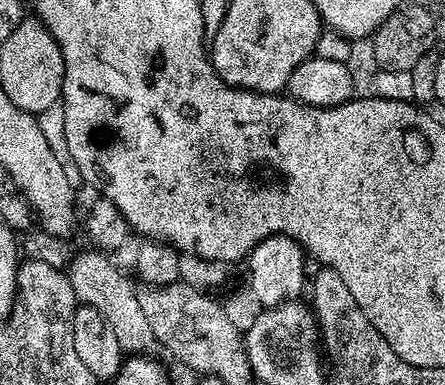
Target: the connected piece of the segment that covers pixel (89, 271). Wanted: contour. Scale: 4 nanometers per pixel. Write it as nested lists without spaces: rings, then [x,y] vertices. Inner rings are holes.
[[[89,251],[78,255],[66,270],[77,303],[101,312],[110,328],[113,328],[118,346],[125,354],[152,356],[160,352],[162,347],[151,331],[150,322],[143,315],[142,306],[138,302],[137,287],[134,288],[129,278],[107,259],[109,257],[105,253]]]

